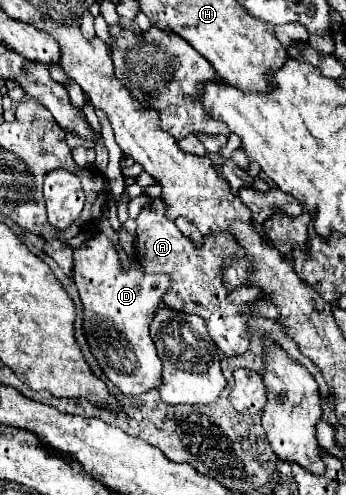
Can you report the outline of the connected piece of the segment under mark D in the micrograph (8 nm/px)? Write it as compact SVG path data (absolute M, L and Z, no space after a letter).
M96 233L74 249L72 279L84 305L84 335L102 373L126 397L136 397L158 387L162 365L156 355L154 341L150 339L148 325L170 285L168 275L150 275L136 261L132 261L130 267L124 267L118 257L116 243L108 235Z

